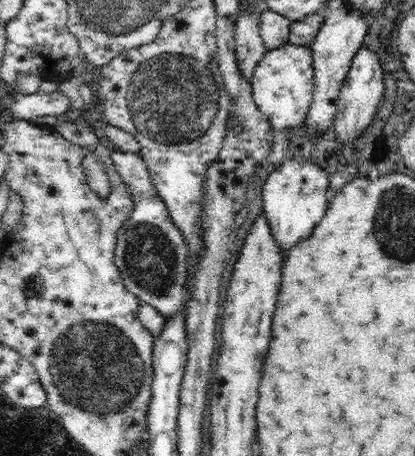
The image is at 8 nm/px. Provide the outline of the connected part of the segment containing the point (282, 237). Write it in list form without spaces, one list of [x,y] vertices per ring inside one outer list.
[[[294,158],[285,161],[268,175],[262,190],[263,212],[276,245],[282,249],[292,249],[298,241],[312,235],[312,229],[320,223],[328,211],[326,189],[328,189],[328,173],[322,167],[314,165],[312,161]]]

